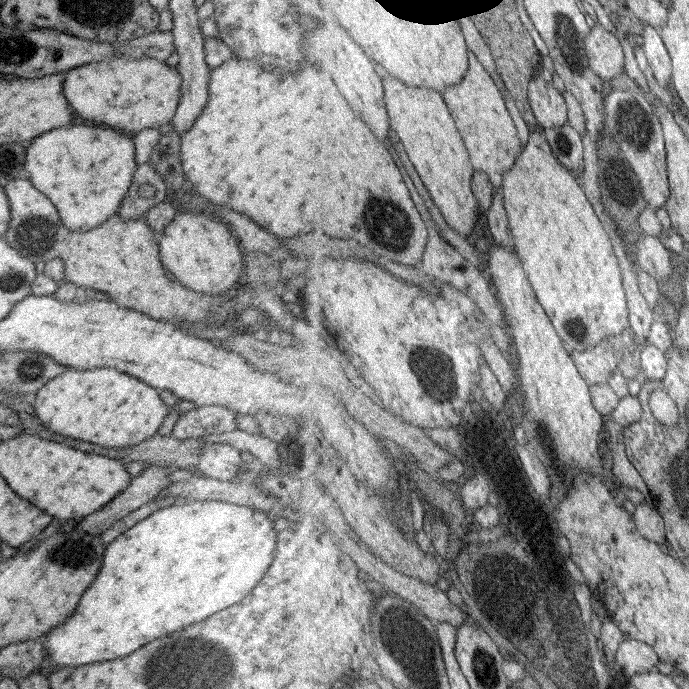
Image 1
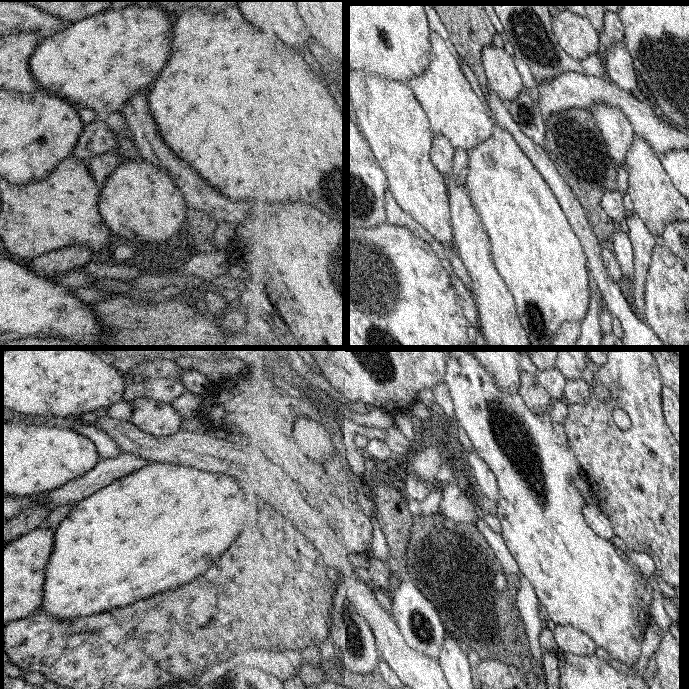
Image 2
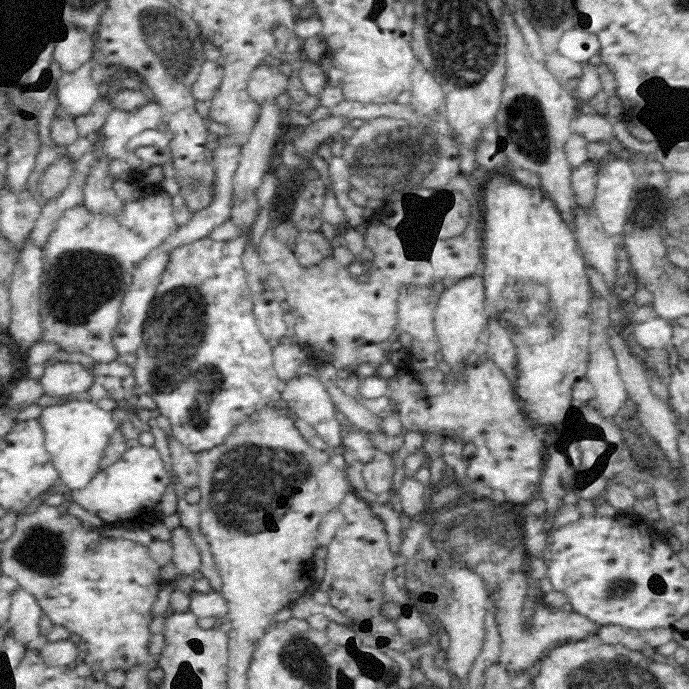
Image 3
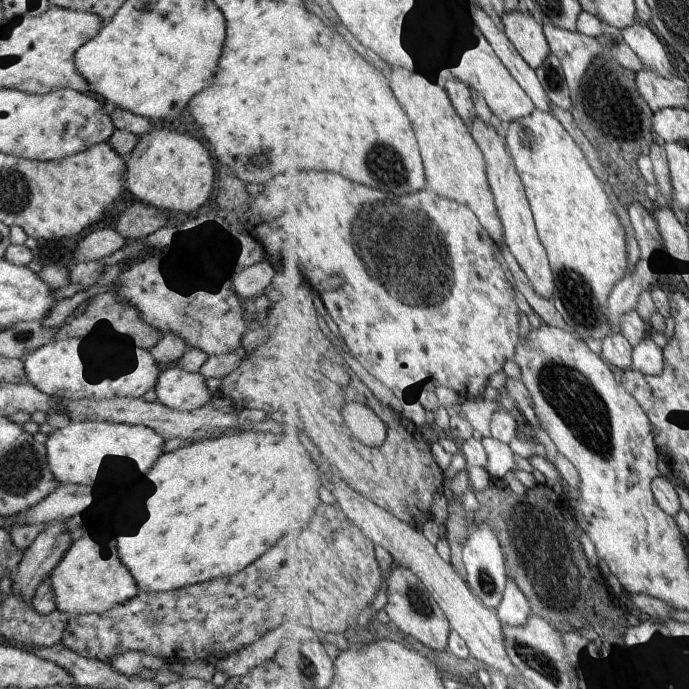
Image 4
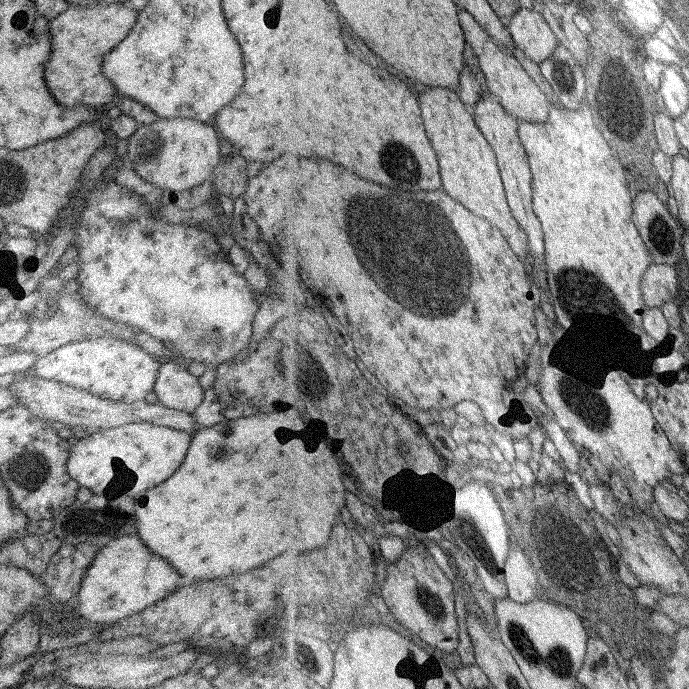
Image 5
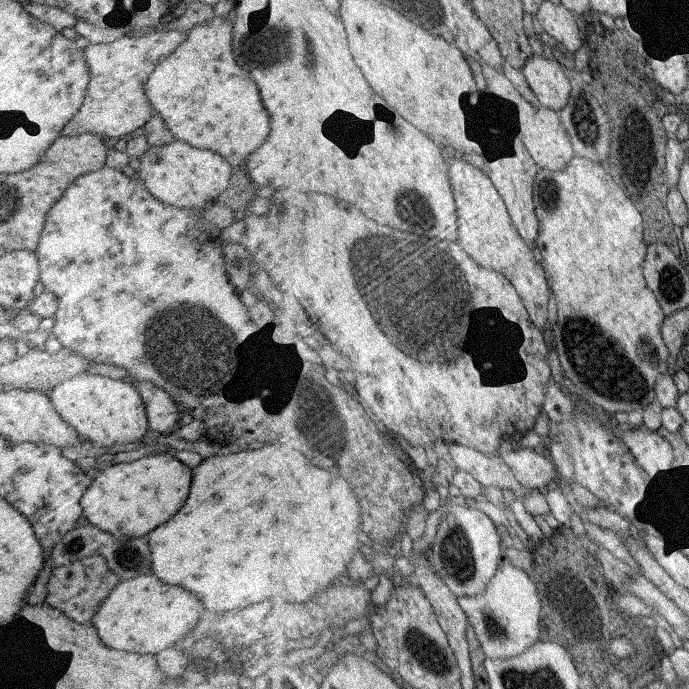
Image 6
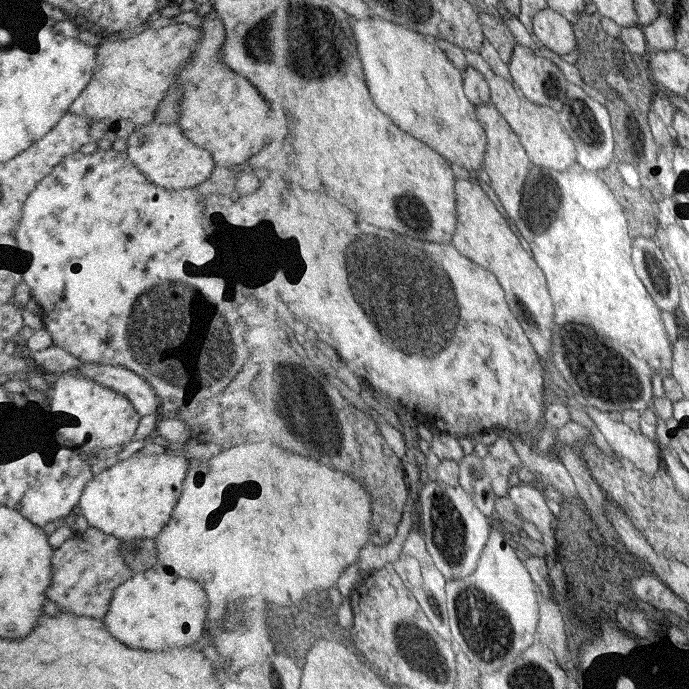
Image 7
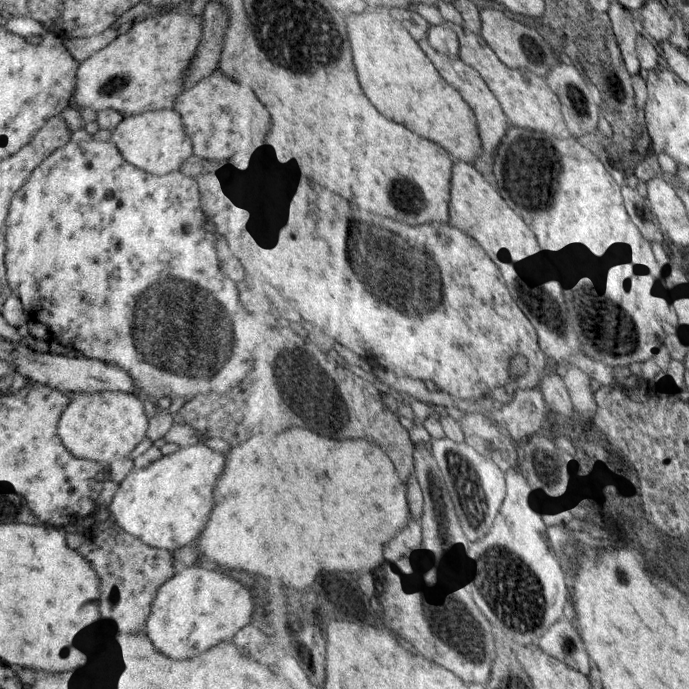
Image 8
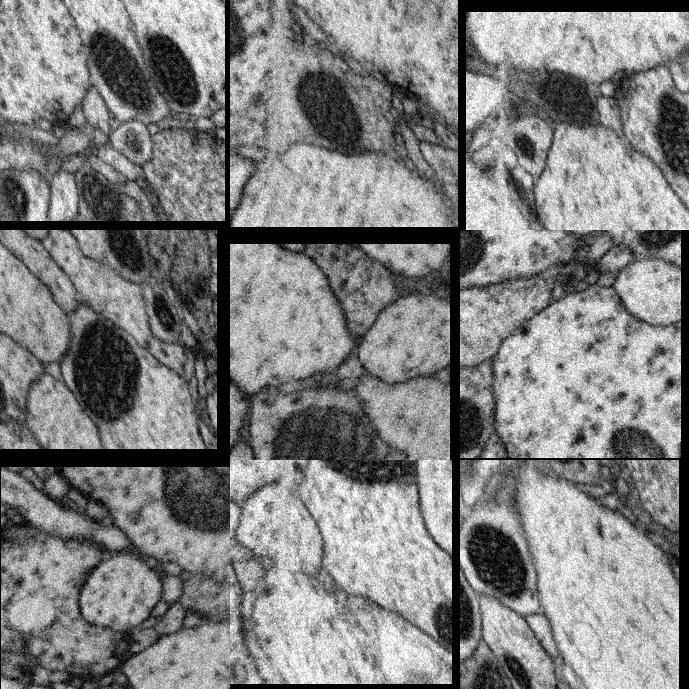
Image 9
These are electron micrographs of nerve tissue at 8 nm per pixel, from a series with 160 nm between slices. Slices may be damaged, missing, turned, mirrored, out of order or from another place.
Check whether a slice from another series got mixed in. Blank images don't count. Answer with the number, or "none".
3

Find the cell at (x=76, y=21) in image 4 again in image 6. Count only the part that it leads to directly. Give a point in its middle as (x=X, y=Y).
(x=115, y=103)

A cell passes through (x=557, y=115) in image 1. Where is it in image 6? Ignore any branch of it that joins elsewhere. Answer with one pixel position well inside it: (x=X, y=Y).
(x=547, y=76)

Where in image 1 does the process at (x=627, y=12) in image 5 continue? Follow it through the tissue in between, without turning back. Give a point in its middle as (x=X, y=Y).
(x=606, y=54)

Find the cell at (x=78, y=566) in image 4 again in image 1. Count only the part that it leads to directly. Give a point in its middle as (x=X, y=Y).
(x=23, y=598)

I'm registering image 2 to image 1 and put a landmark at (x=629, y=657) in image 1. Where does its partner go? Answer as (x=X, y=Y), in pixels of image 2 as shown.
(x=559, y=634)

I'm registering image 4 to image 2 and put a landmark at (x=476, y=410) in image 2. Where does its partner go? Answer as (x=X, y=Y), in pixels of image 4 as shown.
(x=526, y=376)

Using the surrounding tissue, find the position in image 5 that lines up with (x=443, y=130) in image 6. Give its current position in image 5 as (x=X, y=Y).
(x=439, y=86)

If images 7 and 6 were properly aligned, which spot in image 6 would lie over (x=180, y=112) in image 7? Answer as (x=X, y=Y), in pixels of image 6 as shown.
(x=197, y=116)

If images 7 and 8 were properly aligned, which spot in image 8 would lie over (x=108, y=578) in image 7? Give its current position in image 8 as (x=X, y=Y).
(x=123, y=581)

